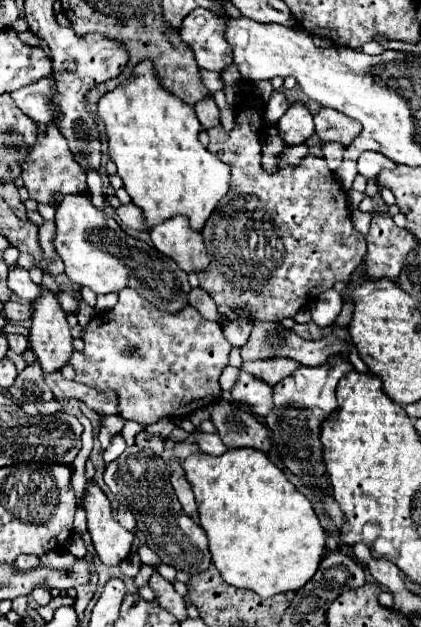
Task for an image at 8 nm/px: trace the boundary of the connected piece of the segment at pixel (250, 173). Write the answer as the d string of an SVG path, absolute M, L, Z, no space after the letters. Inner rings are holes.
M244 91L244 107L240 111L240 115L236 117L236 127L232 131L224 131L220 125L214 127L214 129L208 129L208 137L210 137L210 145L206 147L210 153L214 153L220 161L224 161L226 165L230 165L230 189L226 193L226 197L218 203L218 207L214 209L214 213L210 215L210 219L206 221L206 227L202 229L202 237L204 237L204 245L206 245L206 253L210 257L210 267L198 275L200 279L200 287L216 301L218 305L218 313L228 319L228 321L234 321L234 319L252 319L252 321L264 321L264 319L270 319L270 321L282 321L286 317L294 317L302 307L306 307L308 303L312 303L322 291L334 287L334 283L342 281L342 283L348 283L350 281L350 275L352 271L362 263L364 255L366 255L366 239L364 235L360 235L352 221L350 221L350 211L348 211L348 205L346 205L346 193L344 189L336 183L332 171L328 169L326 161L320 159L320 157L314 157L314 155L308 155L302 159L302 165L300 167L288 167L286 163L282 163L278 159L278 165L280 169L272 175L268 175L262 165L260 165L260 159L262 159L262 143L260 143L260 131L264 127L264 105L258 101L254 101L252 93L250 91Z

